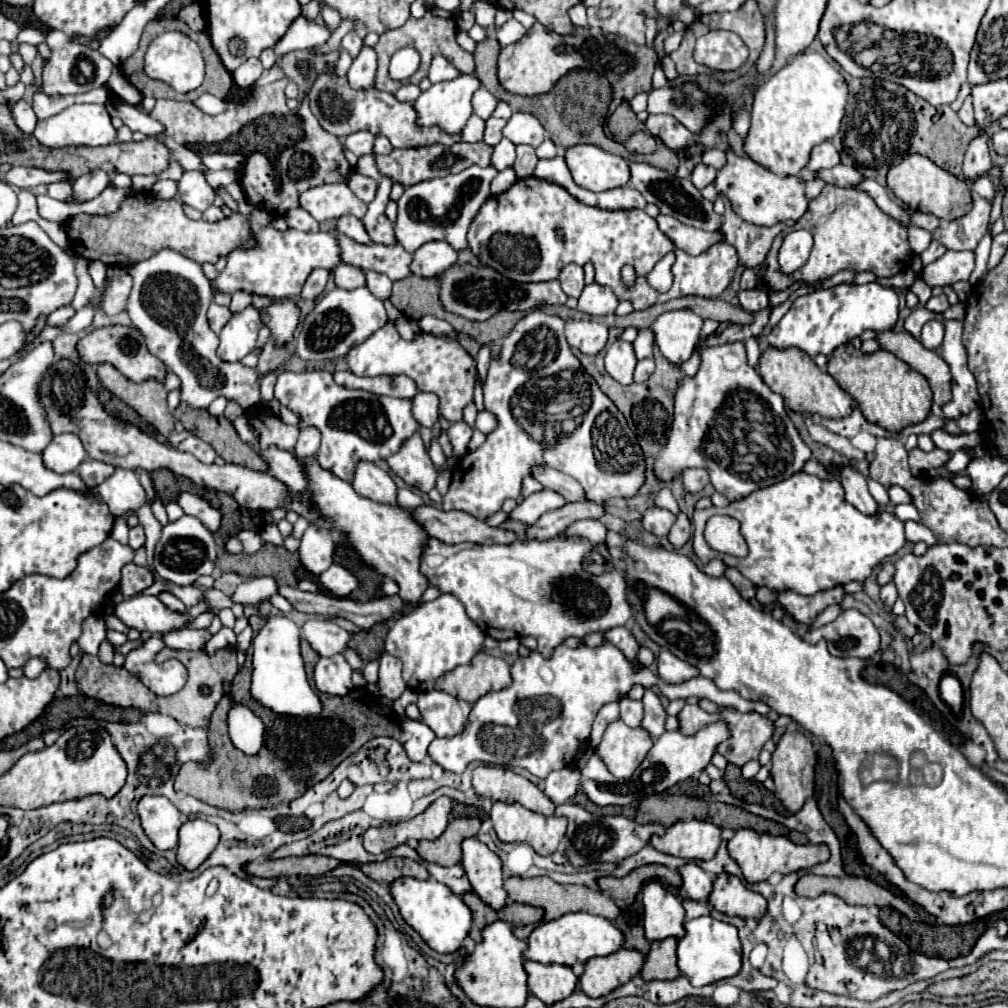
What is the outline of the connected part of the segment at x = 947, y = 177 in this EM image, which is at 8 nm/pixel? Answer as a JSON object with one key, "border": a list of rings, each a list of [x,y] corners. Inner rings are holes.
{"border":[[[910,154],[910,158],[902,160],[898,166],[892,166],[888,172],[888,188],[900,198],[910,210],[930,212],[942,220],[954,220],[966,214],[972,206],[970,188],[964,180],[956,178],[954,174],[938,168],[930,158],[922,154]]]}

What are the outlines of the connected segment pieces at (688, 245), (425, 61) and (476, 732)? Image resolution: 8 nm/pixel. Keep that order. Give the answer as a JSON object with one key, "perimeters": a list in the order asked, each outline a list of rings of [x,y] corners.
{"perimeters":[[[[660,214],[656,220],[658,220],[660,230],[664,234],[668,234],[668,238],[678,248],[682,248],[682,250],[693,256],[706,251],[712,244],[724,240],[724,234],[720,230],[714,230],[714,232],[698,230],[698,228],[692,228],[692,226],[686,226],[682,222],[678,222],[674,216]]],[[[428,6],[426,8],[426,14],[422,18],[410,18],[406,22],[406,26],[402,28],[396,28],[396,30],[390,30],[386,34],[380,36],[378,44],[374,46],[376,54],[378,54],[378,76],[376,76],[376,88],[378,90],[384,90],[386,92],[386,62],[392,58],[392,54],[400,48],[416,48],[418,54],[420,54],[420,68],[416,74],[410,76],[410,84],[418,84],[426,74],[428,74],[428,68],[430,68],[430,62],[436,54],[448,58],[458,70],[462,70],[464,74],[472,74],[474,72],[474,56],[470,52],[466,52],[458,42],[456,42],[456,34],[458,34],[458,24],[456,24],[456,18],[458,14],[456,12],[446,12],[446,10],[440,10],[436,6]]],[[[562,644],[550,660],[544,660],[538,652],[530,652],[528,656],[522,656],[512,664],[512,684],[504,690],[484,694],[472,706],[466,728],[452,738],[434,738],[428,746],[428,756],[436,764],[442,764],[442,768],[456,774],[462,774],[470,762],[478,760],[484,764],[510,768],[522,766],[530,774],[544,780],[550,772],[574,764],[580,748],[588,744],[592,722],[604,704],[624,698],[634,684],[642,684],[646,688],[654,686],[656,682],[658,678],[648,668],[636,672],[634,666],[630,666],[626,656],[614,644],[604,644],[598,648],[582,646],[576,650]]]]}

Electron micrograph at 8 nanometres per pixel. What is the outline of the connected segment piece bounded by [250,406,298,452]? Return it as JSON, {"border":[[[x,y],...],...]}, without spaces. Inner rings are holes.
{"border":[[[260,406],[250,410],[250,422],[258,426],[262,446],[276,444],[280,450],[288,450],[288,452],[294,450],[296,440],[298,440],[298,428],[288,426],[280,418],[266,414]]]}

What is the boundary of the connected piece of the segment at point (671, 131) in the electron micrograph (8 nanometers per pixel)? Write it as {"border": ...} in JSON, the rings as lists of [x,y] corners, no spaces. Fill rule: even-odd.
{"border":[[[650,114],[646,120],[646,128],[652,136],[660,138],[670,150],[682,150],[694,142],[694,134],[686,130],[676,118],[666,114]]]}

